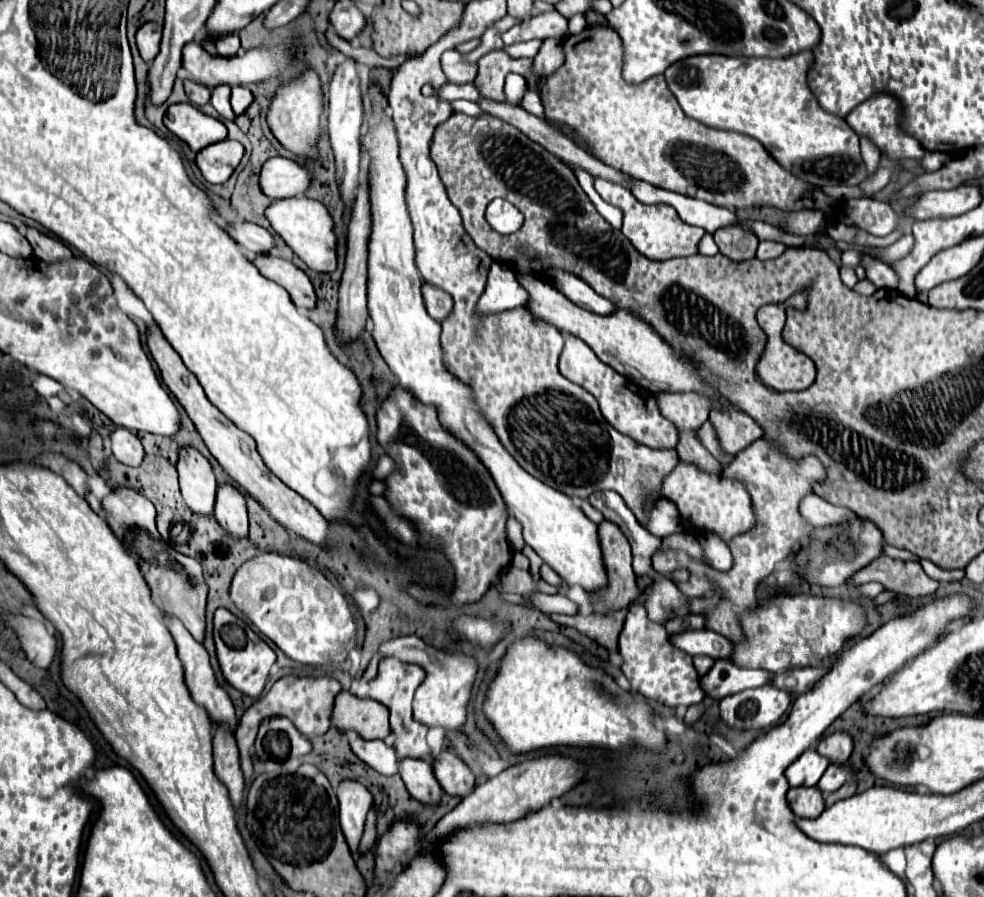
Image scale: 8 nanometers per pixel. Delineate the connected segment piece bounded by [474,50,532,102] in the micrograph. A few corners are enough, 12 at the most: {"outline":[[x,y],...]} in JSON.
{"outline":[[502,50],[482,56],[474,80],[486,98],[504,100],[504,76],[530,76],[530,58]]}

